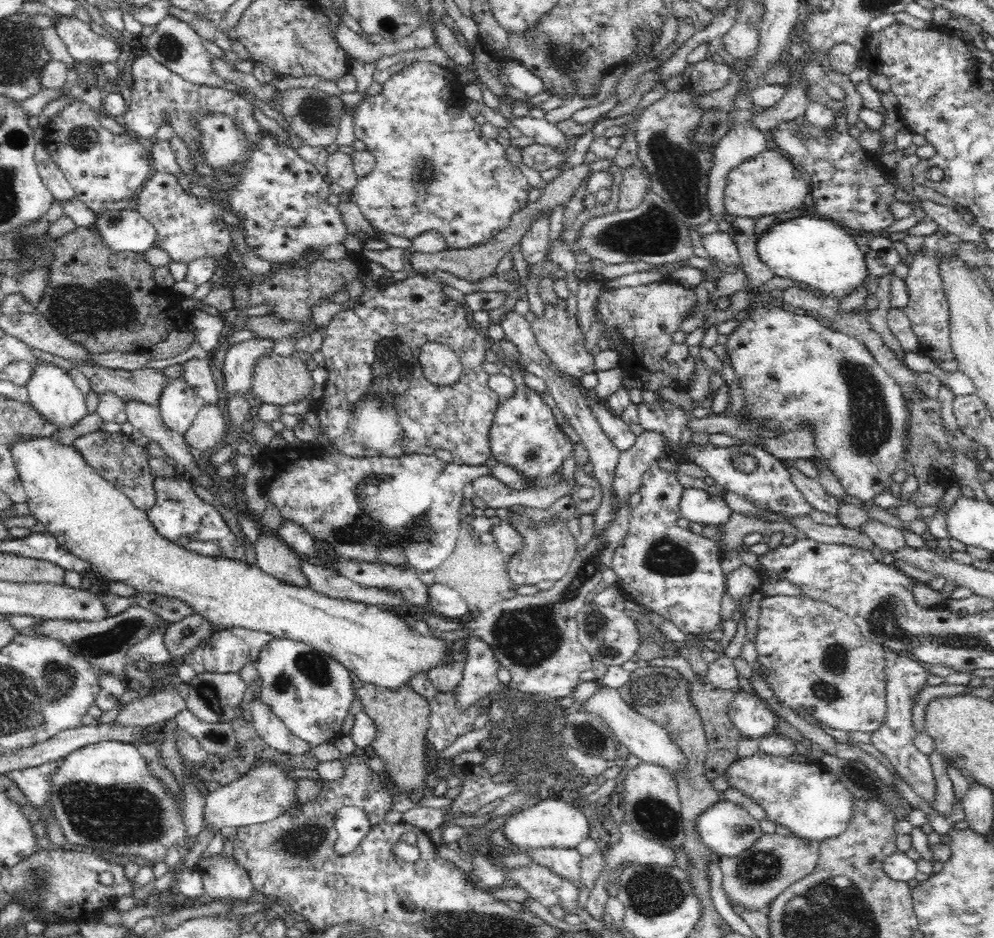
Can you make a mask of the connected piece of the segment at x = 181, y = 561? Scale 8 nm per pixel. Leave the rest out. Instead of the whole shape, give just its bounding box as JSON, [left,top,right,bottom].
[8,437,450,690]

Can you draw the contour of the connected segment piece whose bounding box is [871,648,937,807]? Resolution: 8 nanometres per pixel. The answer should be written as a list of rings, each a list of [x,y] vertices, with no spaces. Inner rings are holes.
[[[884,648],[885,673],[887,674],[887,711],[884,722],[871,732],[871,744],[890,760],[897,774],[906,781],[914,792],[928,805],[934,806],[937,799],[937,784],[928,755],[915,747],[917,732],[912,726],[912,713],[916,696],[927,685],[928,671],[920,661]]]

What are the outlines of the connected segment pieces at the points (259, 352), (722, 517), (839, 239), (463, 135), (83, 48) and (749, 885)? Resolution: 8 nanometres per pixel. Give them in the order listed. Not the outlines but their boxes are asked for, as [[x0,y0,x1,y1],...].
[[222,336,274,398],[680,488,733,526],[756,216,870,299],[345,62,530,249],[53,15,122,64],[716,834,820,910]]

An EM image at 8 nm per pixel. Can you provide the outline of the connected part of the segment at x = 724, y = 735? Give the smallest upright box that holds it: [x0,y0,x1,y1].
[676,644,742,781]

